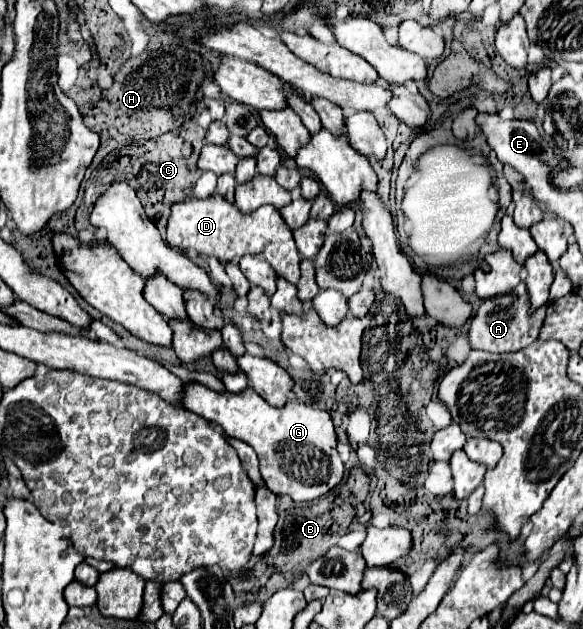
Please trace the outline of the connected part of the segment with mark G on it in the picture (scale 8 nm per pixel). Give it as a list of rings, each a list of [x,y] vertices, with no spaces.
[[[186,383],[184,407],[212,423],[218,423],[230,437],[254,447],[266,487],[276,495],[290,495],[294,501],[312,501],[342,481],[344,463],[336,451],[338,435],[328,411],[298,401],[290,401],[290,405],[276,409],[250,387],[238,395],[220,395],[200,383]]]

